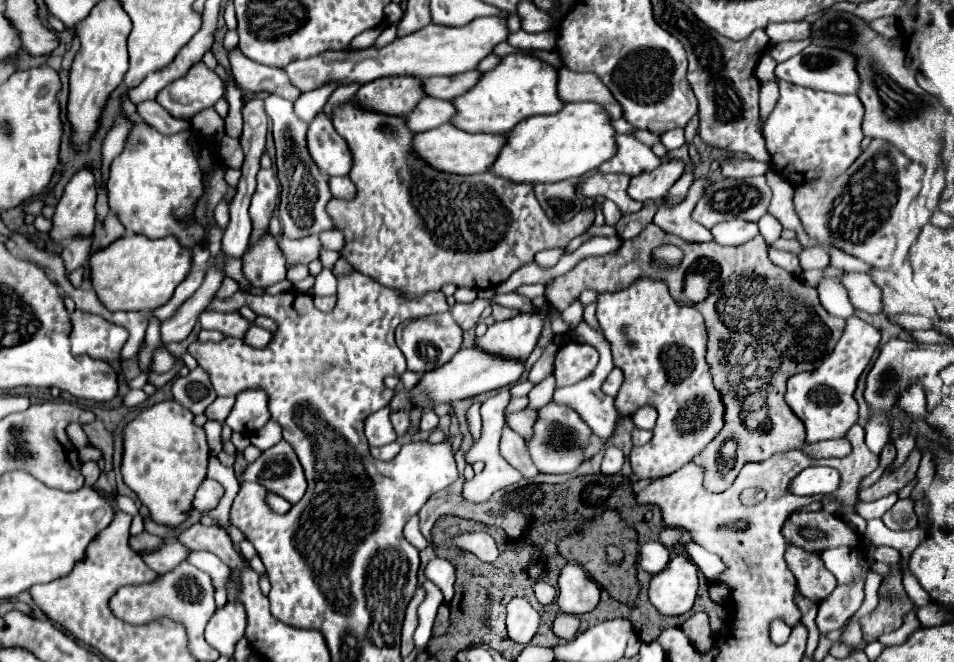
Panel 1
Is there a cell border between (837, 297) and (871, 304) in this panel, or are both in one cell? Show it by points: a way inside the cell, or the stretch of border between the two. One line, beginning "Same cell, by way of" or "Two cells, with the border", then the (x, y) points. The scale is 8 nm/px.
Two cells, with the border (837, 278), (838, 282), (842, 284), (842, 286), (844, 286), (846, 292), (849, 294), (850, 304), (853, 304), (853, 307), (855, 309)

